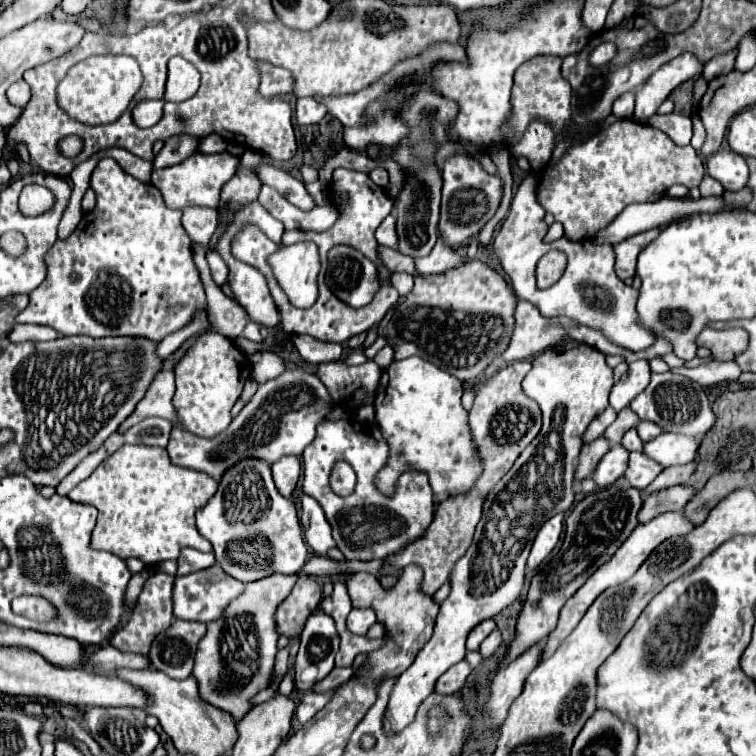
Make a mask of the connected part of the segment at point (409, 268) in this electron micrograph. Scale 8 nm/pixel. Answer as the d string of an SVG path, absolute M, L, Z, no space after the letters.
M378 247L378 259L380 259L380 263L386 265L388 271L404 271L404 273L408 273L408 275L418 275L418 273L416 273L416 267L414 267L414 259L402 255L402 253L396 251L396 249Z

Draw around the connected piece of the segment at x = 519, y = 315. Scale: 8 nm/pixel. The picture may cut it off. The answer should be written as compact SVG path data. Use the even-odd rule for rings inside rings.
M518 301L516 311L514 311L514 331L508 349L502 353L502 359L506 363L510 361L520 361L520 359L532 359L534 355L546 351L548 347L556 345L566 337L564 327L574 325L570 319L560 317L560 319L544 319L540 311L528 303L528 301ZM550 323L560 323L558 327L544 329Z

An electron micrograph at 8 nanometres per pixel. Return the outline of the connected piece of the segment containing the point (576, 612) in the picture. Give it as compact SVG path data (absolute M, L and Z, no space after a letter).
M682 511L662 513L660 517L654 517L654 519L648 521L648 523L640 523L640 525L630 533L628 541L626 541L602 567L598 567L598 569L590 575L590 579L576 591L576 597L570 597L570 599L568 599L568 603L564 605L564 609L562 609L562 613L560 613L558 627L548 635L548 641L546 641L546 647L544 647L544 659L550 657L550 655L556 651L556 647L572 633L572 629L578 625L578 621L584 617L584 613L588 611L588 607L594 603L594 599L596 599L604 589L614 587L614 585L620 585L620 583L624 583L626 579L630 579L630 577L638 571L638 567L646 561L646 557L648 557L662 541L670 539L670 537L674 537L674 535L686 535L686 533L690 533L694 527L696 527L696 525L692 525L692 521L688 521Z

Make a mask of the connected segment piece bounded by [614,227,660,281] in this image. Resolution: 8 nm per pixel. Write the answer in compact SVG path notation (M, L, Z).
M656 227L656 229L652 229L652 231L638 233L638 235L626 239L624 243L614 245L614 253L616 253L616 275L618 275L622 281L628 279L628 277L634 277L638 253L640 253L650 241L654 241L658 235L660 235L660 229Z

